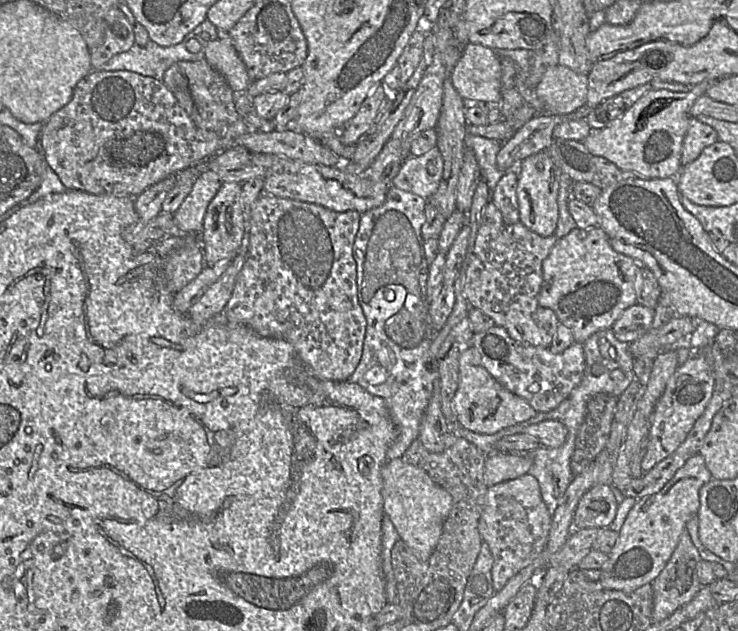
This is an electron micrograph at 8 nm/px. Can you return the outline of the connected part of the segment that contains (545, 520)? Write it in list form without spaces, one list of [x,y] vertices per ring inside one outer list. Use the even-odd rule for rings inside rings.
[[[529,474],[488,488],[486,504],[479,520],[479,533],[493,556],[493,588],[501,591],[522,569],[532,564],[544,550],[552,523],[538,480]]]

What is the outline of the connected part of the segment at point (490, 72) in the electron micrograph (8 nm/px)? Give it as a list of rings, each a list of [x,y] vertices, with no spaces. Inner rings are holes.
[[[467,44],[450,78],[453,87],[467,103],[501,103],[500,60],[490,48]]]

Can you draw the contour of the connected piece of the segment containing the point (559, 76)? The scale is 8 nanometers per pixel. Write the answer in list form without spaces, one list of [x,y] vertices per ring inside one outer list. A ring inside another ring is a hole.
[[[558,64],[546,70],[534,91],[544,113],[568,115],[587,103],[588,77]]]

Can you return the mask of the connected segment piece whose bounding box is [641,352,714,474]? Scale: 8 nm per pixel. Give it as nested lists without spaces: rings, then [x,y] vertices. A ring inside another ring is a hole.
[[[694,352],[684,364],[678,366],[650,418],[647,451],[641,462],[644,474],[670,456],[684,442],[696,420],[704,412],[713,389],[713,373],[708,360],[700,352]]]

